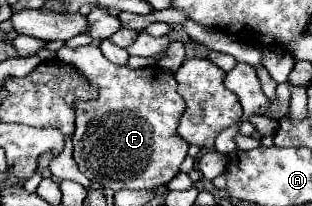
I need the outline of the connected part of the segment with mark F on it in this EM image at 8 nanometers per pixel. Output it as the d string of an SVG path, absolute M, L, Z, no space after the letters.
M63 46L57 50L57 58L79 68L89 84L97 88L97 100L77 100L75 102L75 134L73 134L73 158L79 170L89 178L101 182L105 188L111 190L151 190L169 184L181 170L181 162L187 156L189 144L177 134L179 118L185 110L185 100L177 92L177 82L169 70L159 66L131 70L127 66L113 64L107 60L99 48L95 46L81 46L81 48L67 48Z

